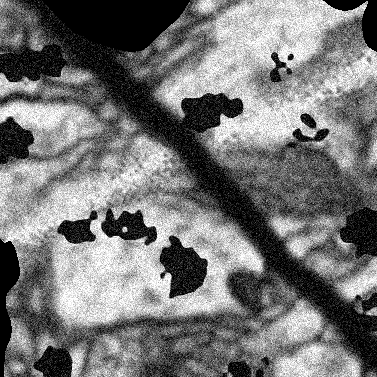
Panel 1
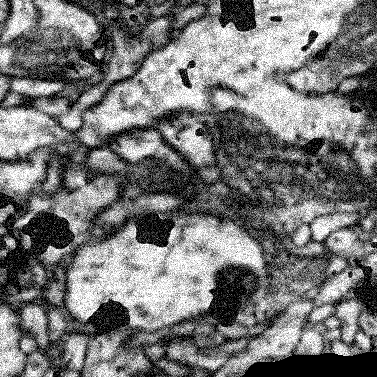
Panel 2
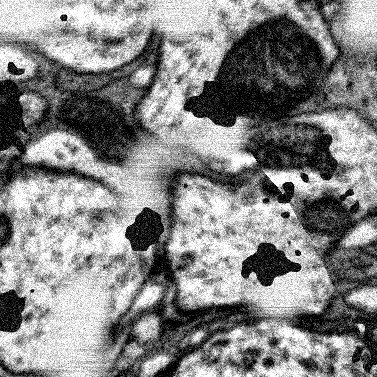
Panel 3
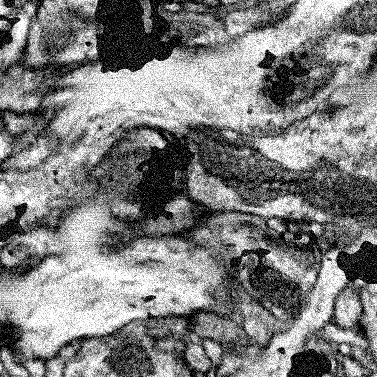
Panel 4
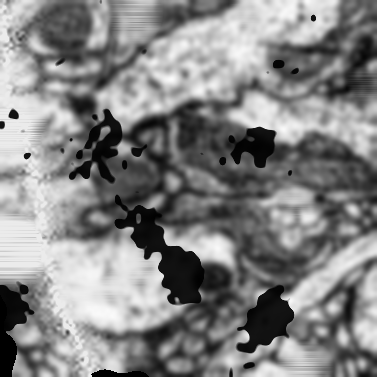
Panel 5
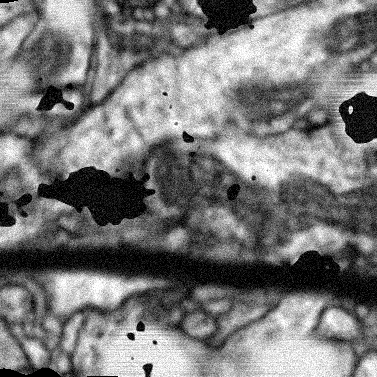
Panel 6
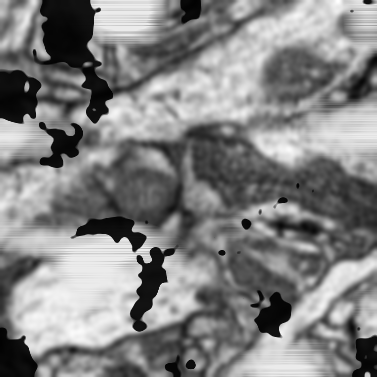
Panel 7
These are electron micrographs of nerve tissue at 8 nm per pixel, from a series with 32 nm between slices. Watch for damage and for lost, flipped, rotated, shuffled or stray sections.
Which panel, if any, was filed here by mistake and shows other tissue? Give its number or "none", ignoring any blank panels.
3

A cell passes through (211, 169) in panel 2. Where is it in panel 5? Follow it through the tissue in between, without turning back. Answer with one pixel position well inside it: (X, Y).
(173, 181)

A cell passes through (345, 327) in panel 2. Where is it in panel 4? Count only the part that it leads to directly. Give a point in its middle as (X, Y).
(348, 310)

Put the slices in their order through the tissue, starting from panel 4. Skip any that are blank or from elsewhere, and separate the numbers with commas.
4, 7, 6, 5, 1, 2

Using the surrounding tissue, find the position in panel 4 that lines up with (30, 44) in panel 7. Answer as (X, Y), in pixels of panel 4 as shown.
(24, 51)

